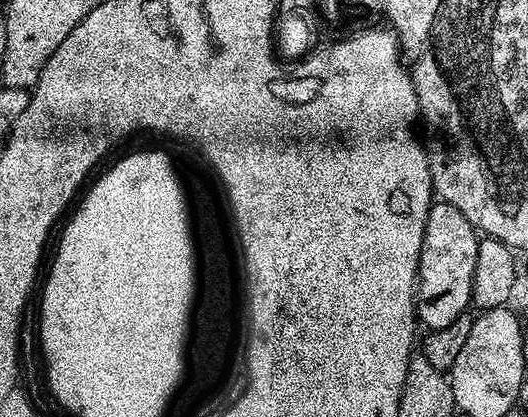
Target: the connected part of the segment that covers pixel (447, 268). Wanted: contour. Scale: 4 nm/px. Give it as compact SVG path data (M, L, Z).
M444 202L429 205L429 213L425 218L425 233L421 242L421 253L417 263L417 295L415 297L415 316L426 325L426 329L451 326L455 318L466 315L473 298L473 279L475 278L475 254L479 233L463 213L455 206Z

